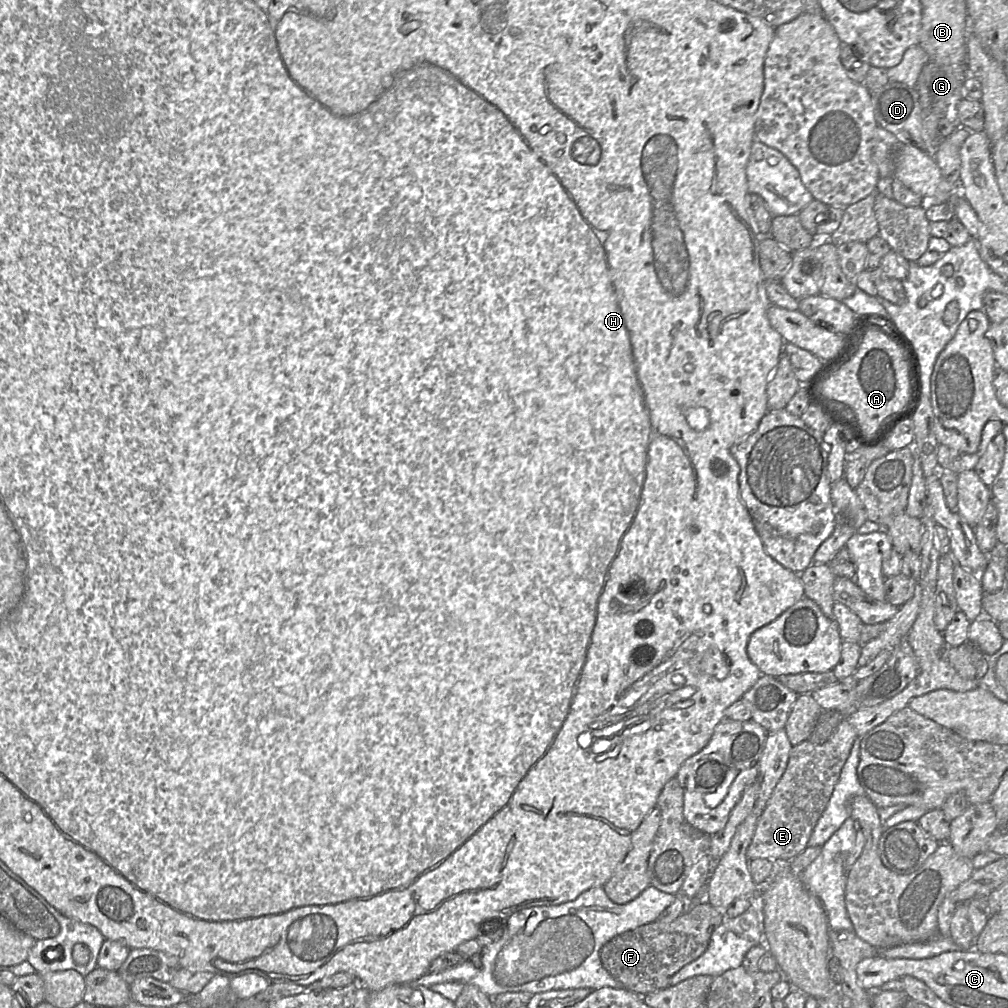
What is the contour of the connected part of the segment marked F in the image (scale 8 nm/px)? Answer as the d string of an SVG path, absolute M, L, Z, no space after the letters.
M706 901L688 903L688 908L672 922L654 921L612 938L600 950L601 963L623 988L638 995L664 989L674 974L706 951L713 931L724 920L724 911Z

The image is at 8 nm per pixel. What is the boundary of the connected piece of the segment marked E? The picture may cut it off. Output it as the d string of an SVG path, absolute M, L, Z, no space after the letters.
M844 719L825 743L814 744L807 739L792 747L785 772L759 816L746 851L748 860L768 859L780 867L808 847L813 829L829 803L857 738L854 726Z

